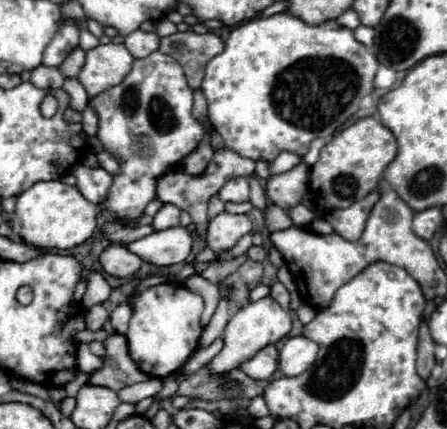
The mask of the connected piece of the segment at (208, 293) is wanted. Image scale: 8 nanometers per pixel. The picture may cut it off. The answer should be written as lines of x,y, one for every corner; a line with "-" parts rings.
193,275
191,279
187,279
185,287
191,289
193,293
201,295
203,301
205,301
205,309
203,309
203,315
201,315
201,325
205,327
205,325
209,323
211,315
215,313
219,299
221,299
221,295
219,295
219,285
215,285
215,283
211,283
211,281
203,279
201,275

